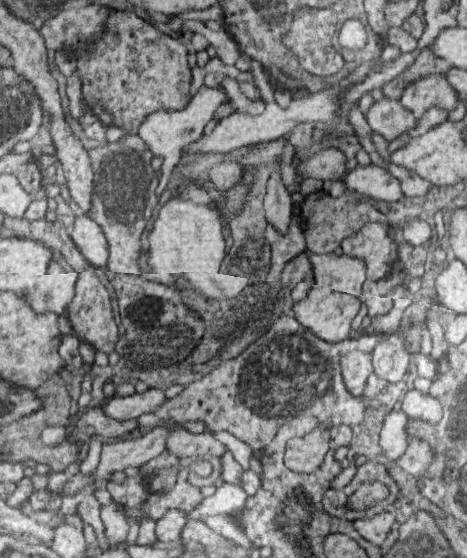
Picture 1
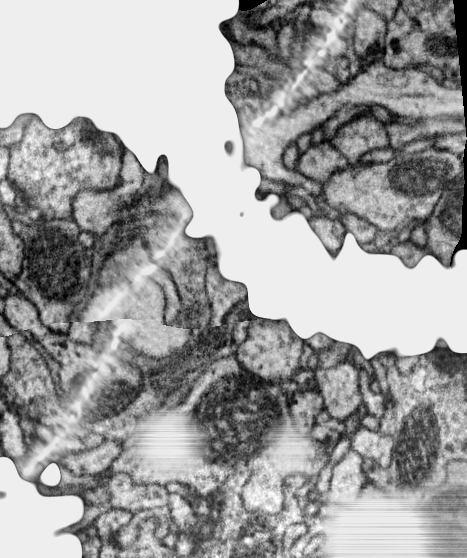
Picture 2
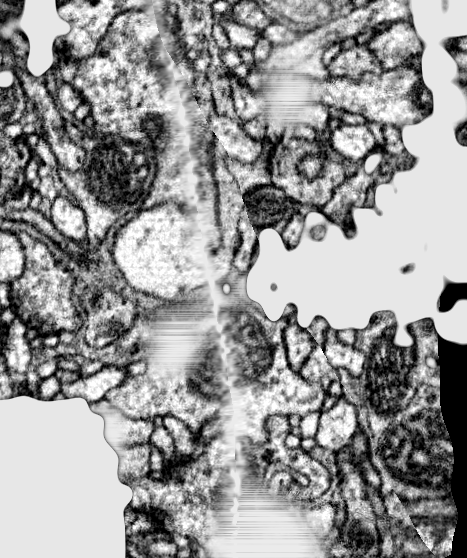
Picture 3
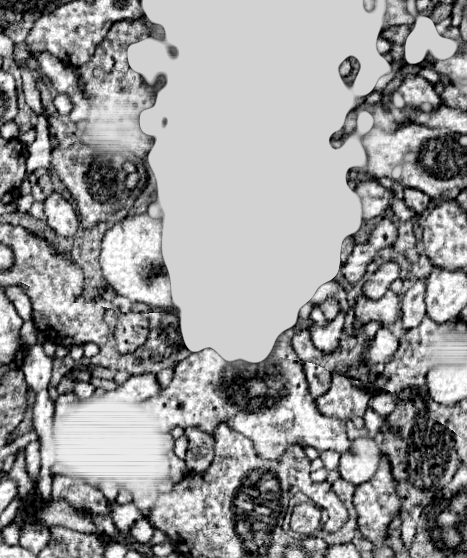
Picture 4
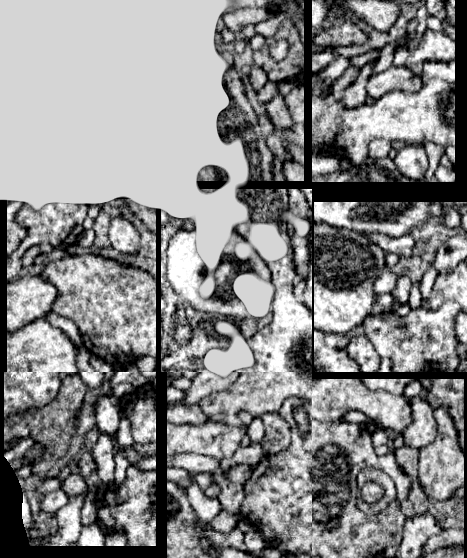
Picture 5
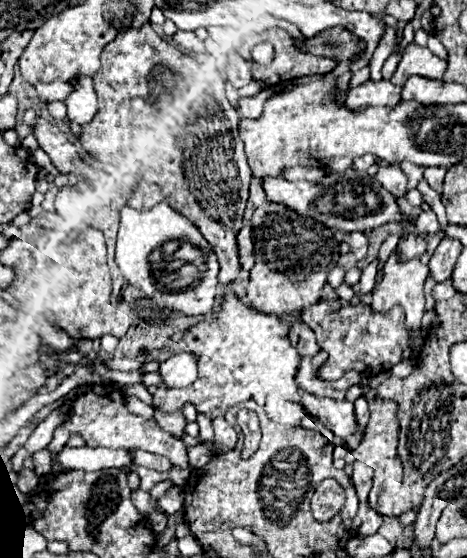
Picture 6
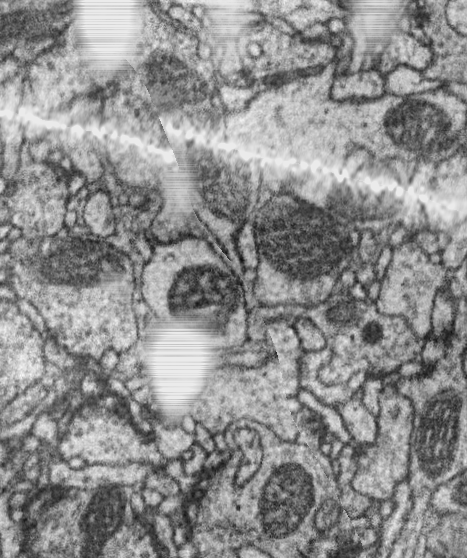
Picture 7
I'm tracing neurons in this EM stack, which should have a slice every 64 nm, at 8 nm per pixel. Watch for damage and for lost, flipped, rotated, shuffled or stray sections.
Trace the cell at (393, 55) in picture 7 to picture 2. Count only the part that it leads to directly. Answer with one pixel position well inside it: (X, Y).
(366, 132)

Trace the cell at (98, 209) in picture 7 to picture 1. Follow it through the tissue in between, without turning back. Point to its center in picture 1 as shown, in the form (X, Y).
(88, 236)

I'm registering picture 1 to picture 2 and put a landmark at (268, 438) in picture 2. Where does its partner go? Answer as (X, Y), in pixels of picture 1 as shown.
(317, 392)

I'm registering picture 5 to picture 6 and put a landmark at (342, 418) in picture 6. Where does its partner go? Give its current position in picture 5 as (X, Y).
(402, 415)

